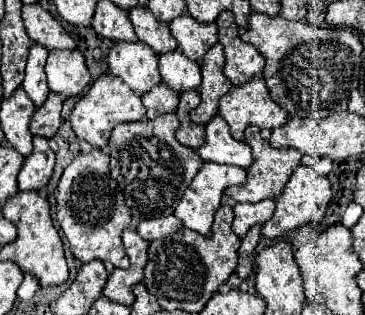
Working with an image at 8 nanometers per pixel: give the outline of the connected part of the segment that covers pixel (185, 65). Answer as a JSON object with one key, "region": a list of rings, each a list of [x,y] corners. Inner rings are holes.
{"region":[[[179,49],[159,57],[159,71],[165,85],[177,93],[197,91],[201,85],[201,67]]]}

